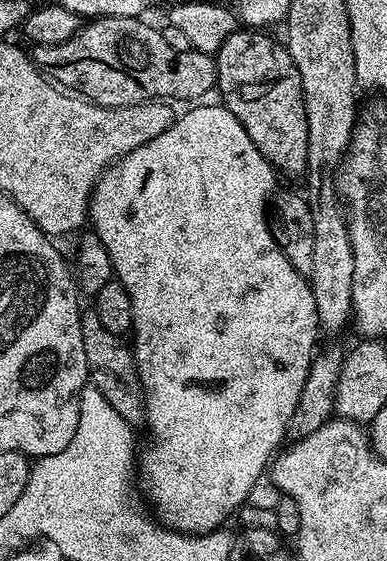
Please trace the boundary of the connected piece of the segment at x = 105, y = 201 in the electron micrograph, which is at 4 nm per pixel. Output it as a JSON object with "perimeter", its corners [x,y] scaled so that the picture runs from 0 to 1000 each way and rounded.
{"perimeter":[[[540,184],[481,193],[488,196],[450,212],[421,241],[401,241],[401,248],[370,255],[370,262],[349,262],[349,269],[295,287],[240,333],[225,389],[238,414],[251,417],[266,440],[276,440],[276,455],[287,455],[295,496],[310,501],[328,526],[339,526],[339,608],[349,617],[354,660],[364,670],[375,758],[385,765],[388,786],[388,793],[377,800],[372,795],[359,807],[359,870],[403,920],[460,950],[540,950],[548,943],[574,941],[581,927],[599,923],[646,891],[643,877],[661,868],[664,856],[669,865],[687,848],[711,809],[739,784],[734,779],[747,772],[752,733],[762,733],[762,718],[773,718],[773,697],[783,697],[824,599],[806,512],[793,496],[742,469],[742,455],[731,455],[695,410],[690,367],[718,335],[721,310],[674,275],[669,262],[649,255],[649,241],[628,234],[628,219],[618,219],[592,194],[568,184],[530,185]]]}

